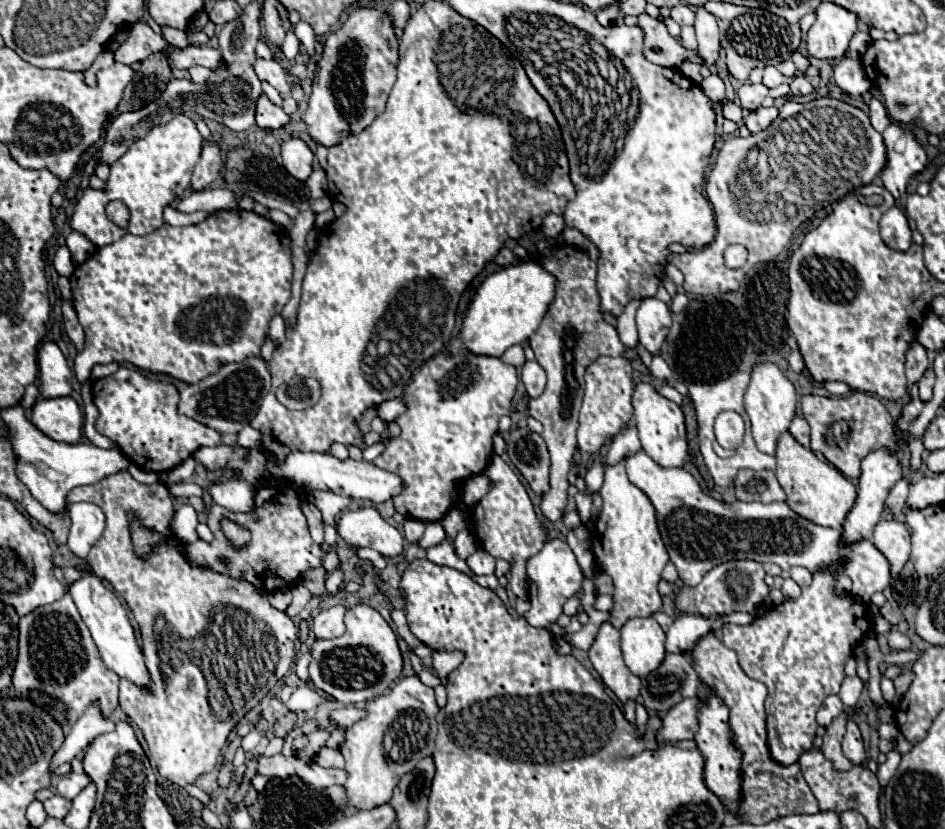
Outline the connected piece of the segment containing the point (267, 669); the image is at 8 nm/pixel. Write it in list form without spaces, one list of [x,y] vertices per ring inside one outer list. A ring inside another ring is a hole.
[[[119,472],[105,478],[101,484],[73,488],[67,501],[65,512],[69,512],[71,504],[85,501],[97,504],[107,514],[107,528],[97,544],[93,544],[87,564],[97,578],[107,580],[125,598],[141,630],[145,664],[153,686],[151,692],[145,692],[143,688],[121,680],[119,706],[127,718],[141,728],[159,774],[181,788],[195,784],[201,774],[215,768],[219,752],[233,726],[271,690],[271,680],[281,680],[291,668],[291,662],[295,662],[297,628],[285,612],[279,612],[269,604],[265,592],[257,592],[247,580],[233,580],[233,576],[221,576],[219,572],[209,572],[209,568],[193,566],[185,560],[185,552],[181,552],[185,546],[181,540],[173,538],[169,528],[175,510],[165,484],[157,482],[145,486],[133,480],[129,472]],[[129,512],[139,518],[141,526],[155,530],[163,538],[163,542],[145,558],[139,558],[133,552]]]

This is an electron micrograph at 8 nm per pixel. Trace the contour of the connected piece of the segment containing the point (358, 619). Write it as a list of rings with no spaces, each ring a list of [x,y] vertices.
[[[357,604],[345,614],[345,632],[333,640],[313,640],[309,644],[311,682],[341,704],[357,704],[381,696],[399,678],[403,658],[391,626],[377,610]]]

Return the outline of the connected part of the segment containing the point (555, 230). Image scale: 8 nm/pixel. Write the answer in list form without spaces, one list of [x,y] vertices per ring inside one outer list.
[[[557,214],[545,216],[545,220],[543,220],[543,224],[541,224],[541,230],[545,232],[545,236],[551,236],[551,238],[559,236],[559,234],[563,232],[563,228],[565,228],[563,216],[557,216]]]

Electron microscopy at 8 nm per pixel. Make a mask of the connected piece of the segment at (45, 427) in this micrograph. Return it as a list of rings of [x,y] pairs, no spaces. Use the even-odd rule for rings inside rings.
[[[71,396],[51,398],[41,400],[33,406],[31,422],[35,428],[57,442],[77,444],[81,438],[83,414],[79,410],[79,404]]]

